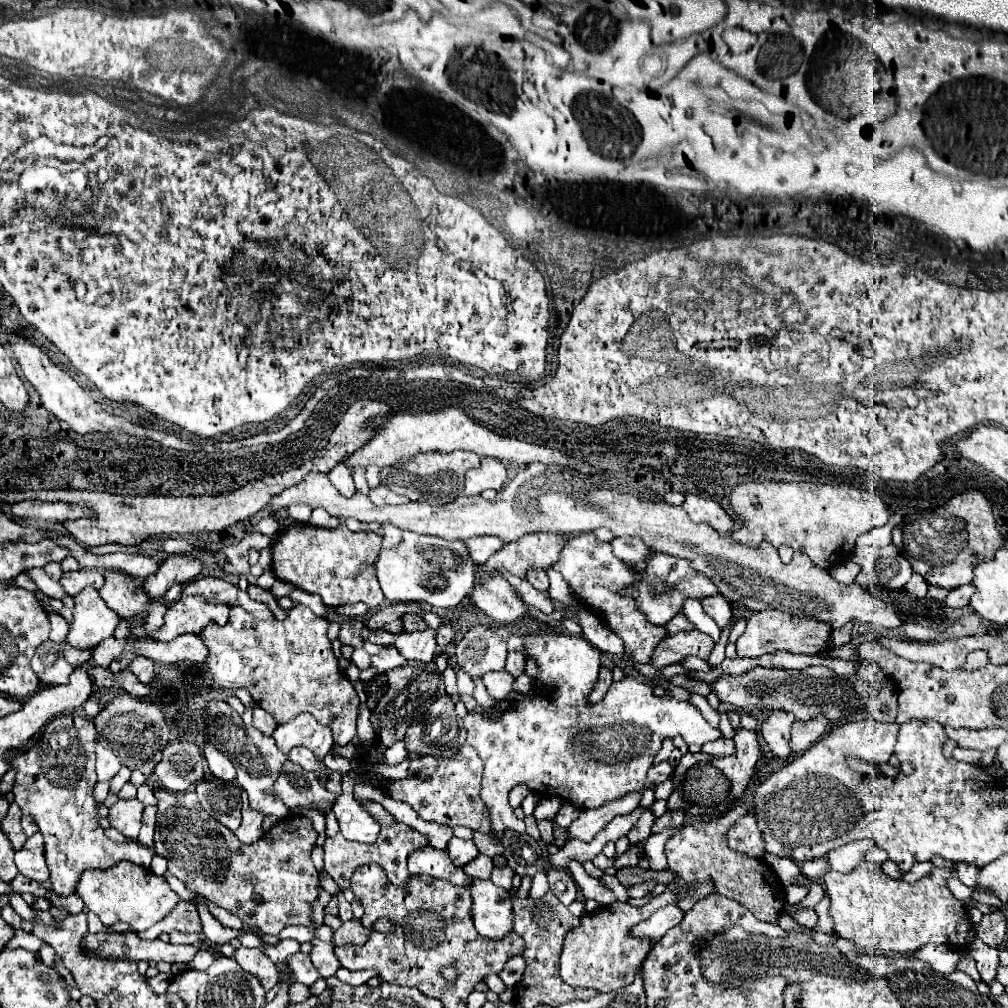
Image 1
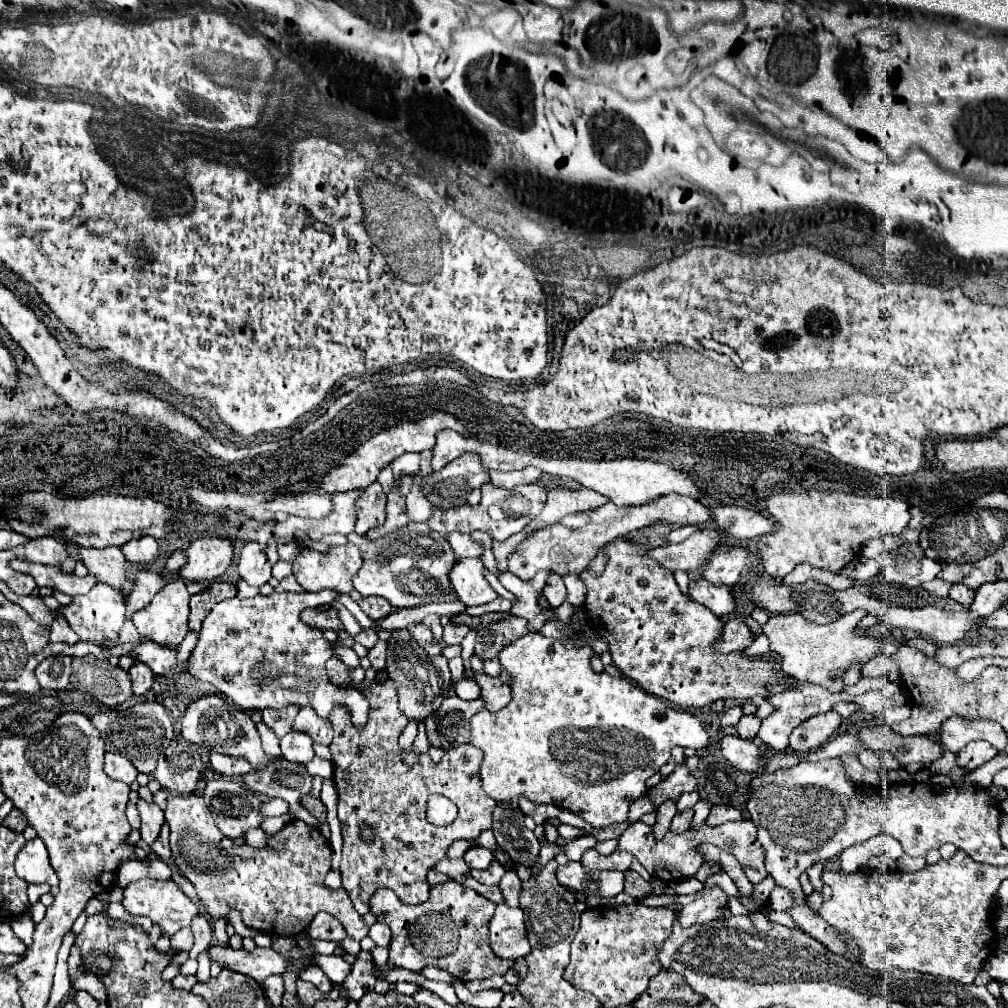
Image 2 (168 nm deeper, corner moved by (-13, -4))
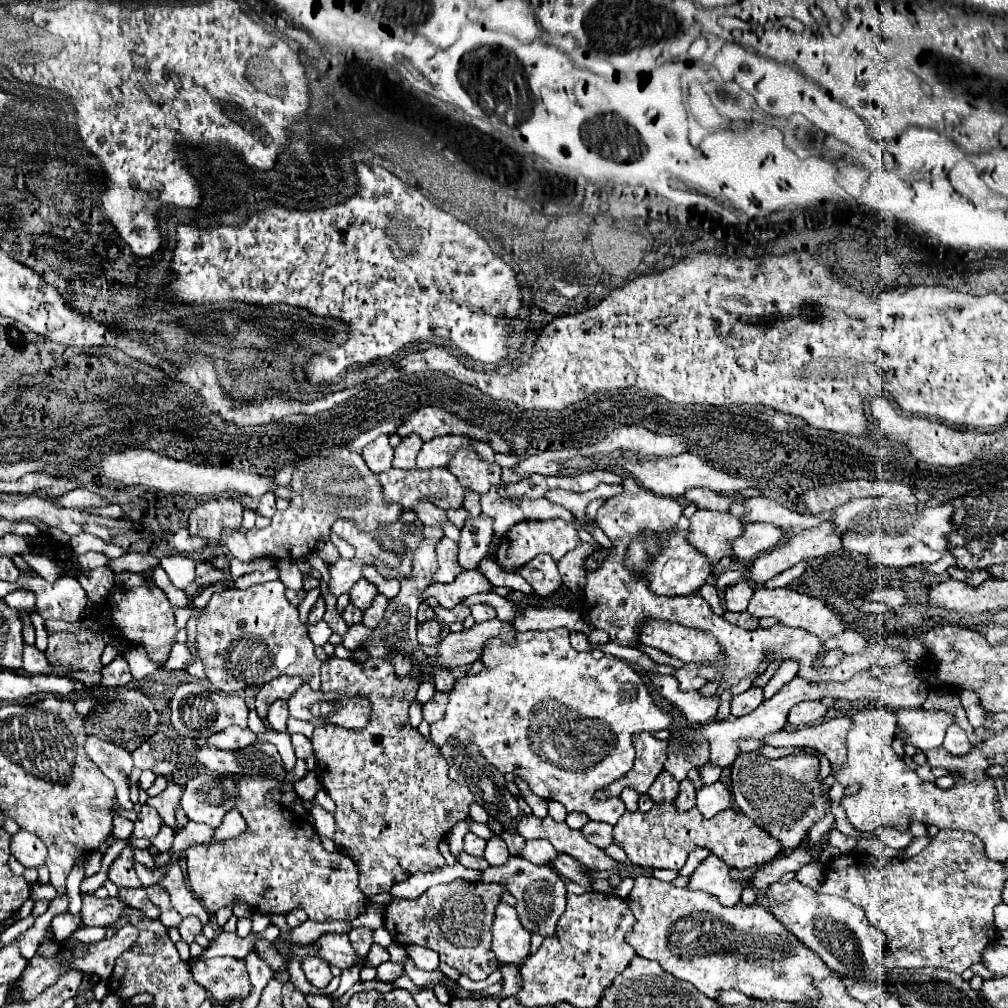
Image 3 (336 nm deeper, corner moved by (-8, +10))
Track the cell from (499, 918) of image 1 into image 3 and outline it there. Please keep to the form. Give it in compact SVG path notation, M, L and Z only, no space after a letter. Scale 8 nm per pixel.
M500 902L492 926L492 952L500 964L520 964L530 954L530 932L518 920L516 908Z

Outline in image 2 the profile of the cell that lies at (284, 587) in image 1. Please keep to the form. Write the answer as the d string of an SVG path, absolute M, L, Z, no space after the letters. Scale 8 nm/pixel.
M321 590L321 592L285 592L277 594L273 592L271 596L255 596L255 598L229 598L225 602L219 602L205 618L199 642L193 650L191 666L189 672L203 680L213 684L225 698L241 706L243 710L263 710L263 708L283 708L289 704L301 706L311 706L321 718L329 718L331 710L335 706L343 706L347 714L351 716L353 726L357 730L365 726L367 714L369 714L369 700L365 698L363 692L357 688L343 688L331 684L327 678L325 662L333 654L331 642L323 636L321 628L309 626L301 620L301 610L307 607L317 607L330 605L337 596L333 590Z

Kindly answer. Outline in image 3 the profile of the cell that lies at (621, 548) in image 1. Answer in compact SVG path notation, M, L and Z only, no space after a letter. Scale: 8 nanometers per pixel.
M696 510L690 516L688 542L696 546L712 564L730 556L730 542L744 534L744 522L730 512Z

